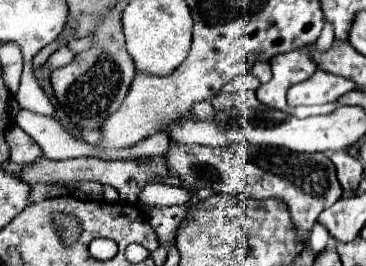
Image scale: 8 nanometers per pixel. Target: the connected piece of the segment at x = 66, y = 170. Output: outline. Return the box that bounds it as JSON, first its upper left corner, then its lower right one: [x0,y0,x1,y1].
[21,158,171,204]

